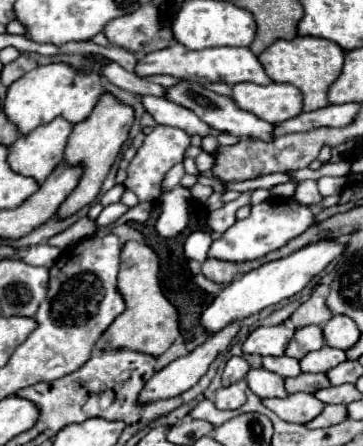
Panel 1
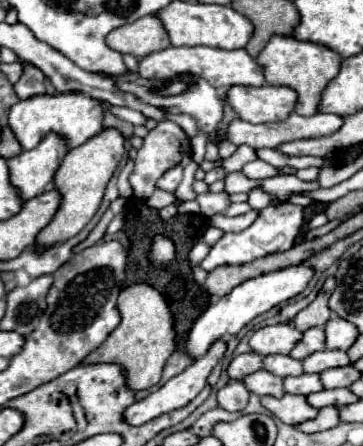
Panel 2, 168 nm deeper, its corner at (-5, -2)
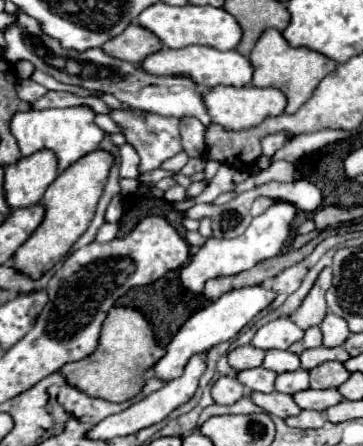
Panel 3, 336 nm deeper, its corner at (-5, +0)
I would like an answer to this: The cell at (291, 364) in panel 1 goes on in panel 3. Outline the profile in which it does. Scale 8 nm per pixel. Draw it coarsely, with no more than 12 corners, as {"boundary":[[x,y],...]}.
{"boundary":[[280,349],[266,351],[262,367],[274,373],[300,369],[300,357]]}

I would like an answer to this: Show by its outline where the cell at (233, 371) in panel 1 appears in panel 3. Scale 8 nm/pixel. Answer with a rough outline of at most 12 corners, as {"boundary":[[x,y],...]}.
{"boundary":[[236,347],[228,361],[236,371],[260,367],[264,351]]}

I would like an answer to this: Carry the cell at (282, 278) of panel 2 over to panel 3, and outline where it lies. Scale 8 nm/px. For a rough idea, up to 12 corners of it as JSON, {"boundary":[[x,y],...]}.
{"boundary":[[234,289],[194,313],[152,367],[180,377],[188,359],[234,339],[276,295]]}

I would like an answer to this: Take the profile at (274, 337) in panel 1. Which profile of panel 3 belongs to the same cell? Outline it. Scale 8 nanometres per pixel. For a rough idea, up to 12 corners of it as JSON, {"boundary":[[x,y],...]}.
{"boundary":[[290,317],[256,331],[252,345],[264,351],[288,349],[304,337]]}

